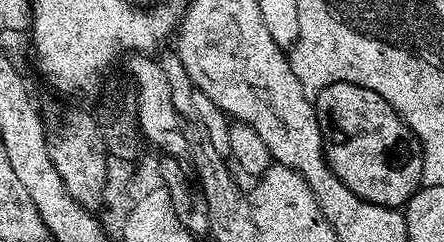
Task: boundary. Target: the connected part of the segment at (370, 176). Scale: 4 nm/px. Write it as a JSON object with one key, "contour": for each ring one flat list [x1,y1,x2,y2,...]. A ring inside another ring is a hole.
{"contour":[[335,82,327,86,317,93,315,107,325,158,329,161,330,170,340,178,343,186,347,186,347,190,351,190,361,200,379,206,400,209,408,204,423,184,423,154,417,136,401,121,401,115,387,101,379,98,375,90,367,90,351,82]]}

